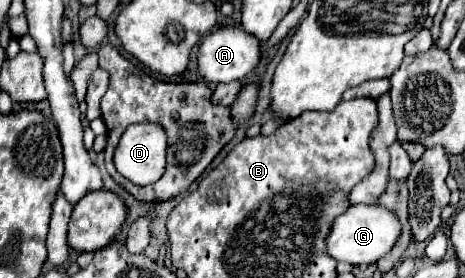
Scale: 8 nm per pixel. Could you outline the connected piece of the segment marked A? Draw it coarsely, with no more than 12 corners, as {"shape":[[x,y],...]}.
{"shape":[[220,28],[198,48],[210,84],[250,76],[260,42],[242,28]]}

